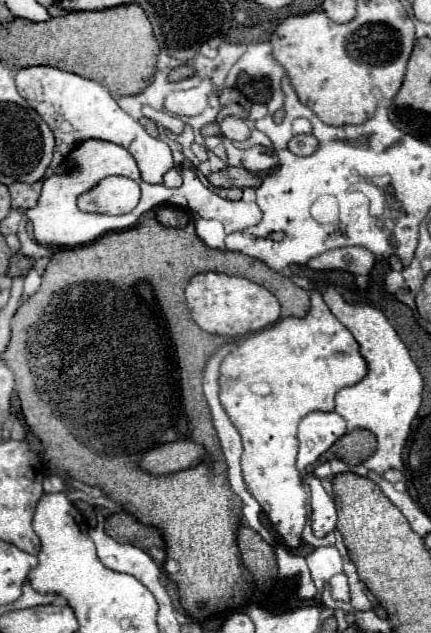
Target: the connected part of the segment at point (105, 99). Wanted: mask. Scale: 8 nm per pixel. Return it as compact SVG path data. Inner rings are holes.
M26 67L18 69L16 87L18 93L28 101L28 105L36 109L36 113L50 125L56 137L54 161L46 173L52 173L58 167L60 159L64 159L64 155L72 149L76 141L84 141L90 137L112 141L124 147L138 163L142 179L146 183L162 183L164 173L172 169L170 147L164 141L150 137L136 119L124 113L102 83L68 71L60 71L56 67Z

